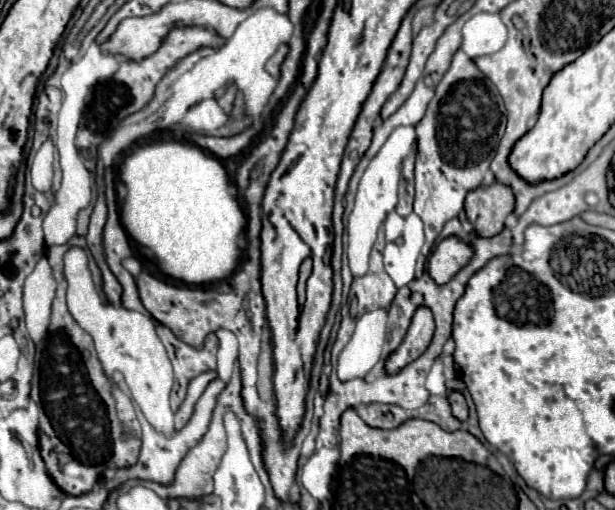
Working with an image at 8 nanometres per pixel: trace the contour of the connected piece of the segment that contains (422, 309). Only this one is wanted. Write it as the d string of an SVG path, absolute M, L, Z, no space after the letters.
M419 306L413 314L413 320L411 320L411 326L409 326L409 332L407 332L403 344L387 358L387 364L385 364L387 372L395 374L405 364L419 358L427 350L427 346L433 338L433 332L435 332L435 322L433 322L431 310L427 306Z

